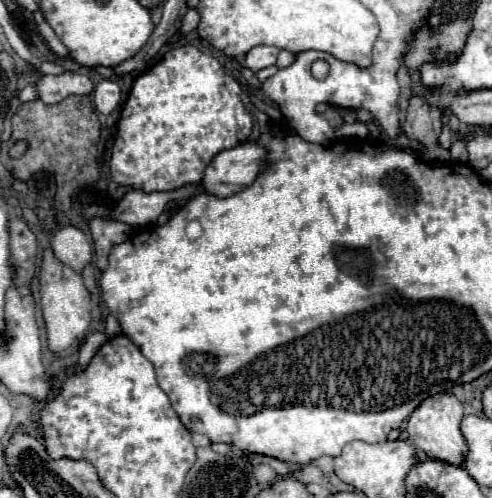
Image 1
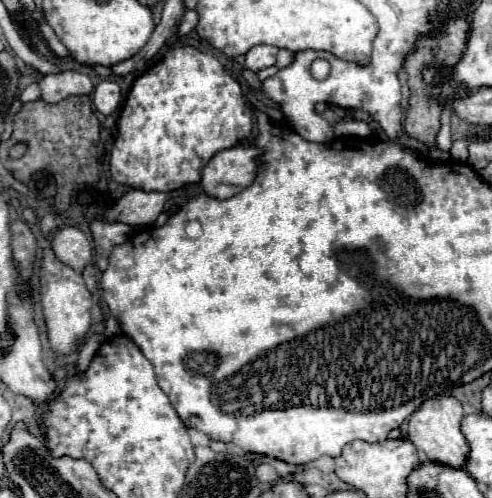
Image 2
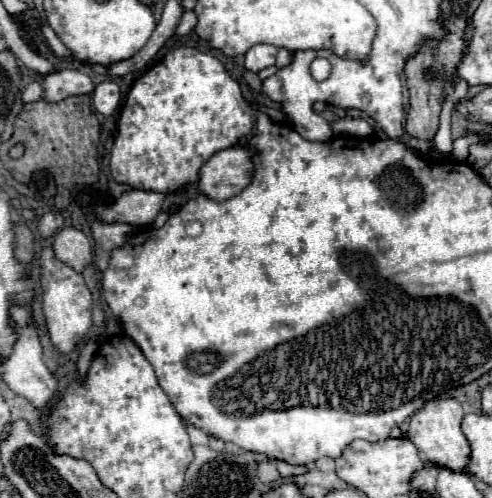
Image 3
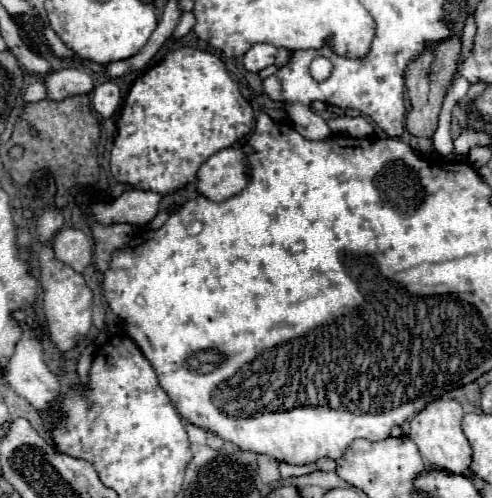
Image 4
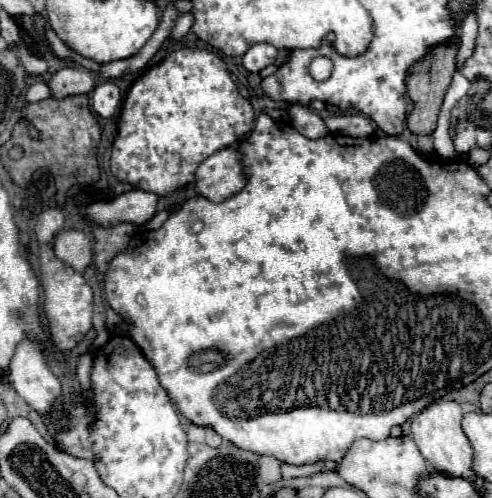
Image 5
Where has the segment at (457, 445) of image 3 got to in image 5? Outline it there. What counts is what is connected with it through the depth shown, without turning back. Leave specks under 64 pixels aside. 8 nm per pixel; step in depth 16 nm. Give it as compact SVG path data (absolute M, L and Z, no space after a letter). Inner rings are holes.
M438 400L434 404L430 404L424 412L416 414L410 422L410 430L412 430L412 438L418 444L430 472L440 472L444 476L452 476L452 478L464 478L468 482L476 482L476 472L472 470L472 446L466 438L466 434L460 428L462 422L462 408L458 402L446 402L446 400Z

